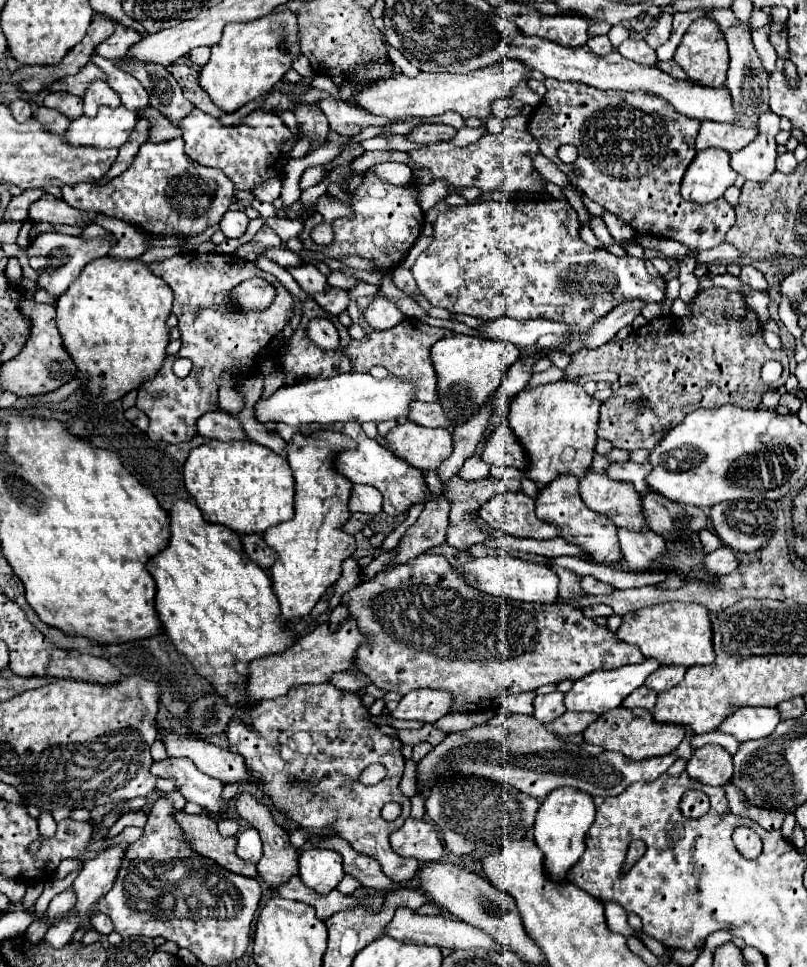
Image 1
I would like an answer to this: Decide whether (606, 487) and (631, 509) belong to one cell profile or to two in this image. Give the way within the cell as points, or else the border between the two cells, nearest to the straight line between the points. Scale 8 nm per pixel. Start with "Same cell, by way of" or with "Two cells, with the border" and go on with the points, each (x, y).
Same cell, by way of (618, 488)

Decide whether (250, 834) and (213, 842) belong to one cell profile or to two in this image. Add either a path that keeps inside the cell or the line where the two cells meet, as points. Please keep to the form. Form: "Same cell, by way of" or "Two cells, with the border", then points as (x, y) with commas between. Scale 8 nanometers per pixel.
Two cells, with the border (236, 836), (236, 856), (239, 857), (239, 859), (246, 861), (248, 864), (253, 864), (254, 866), (256, 866)

